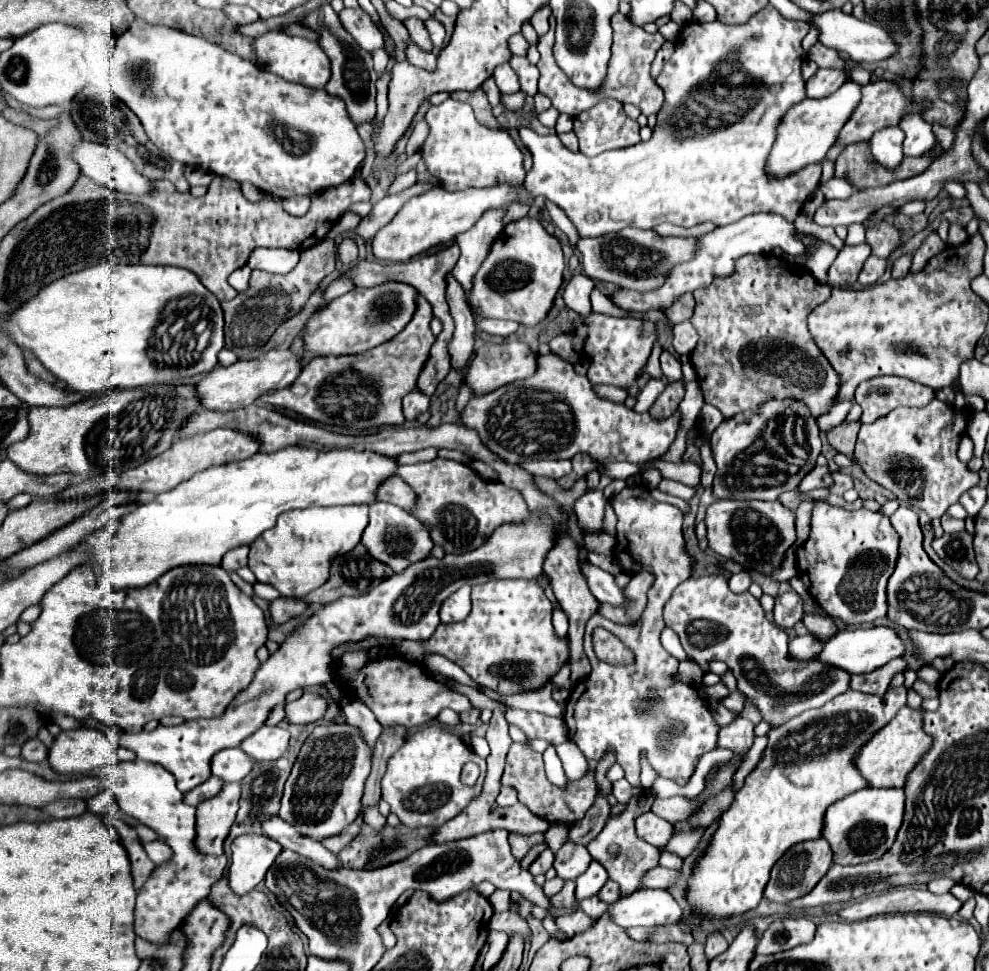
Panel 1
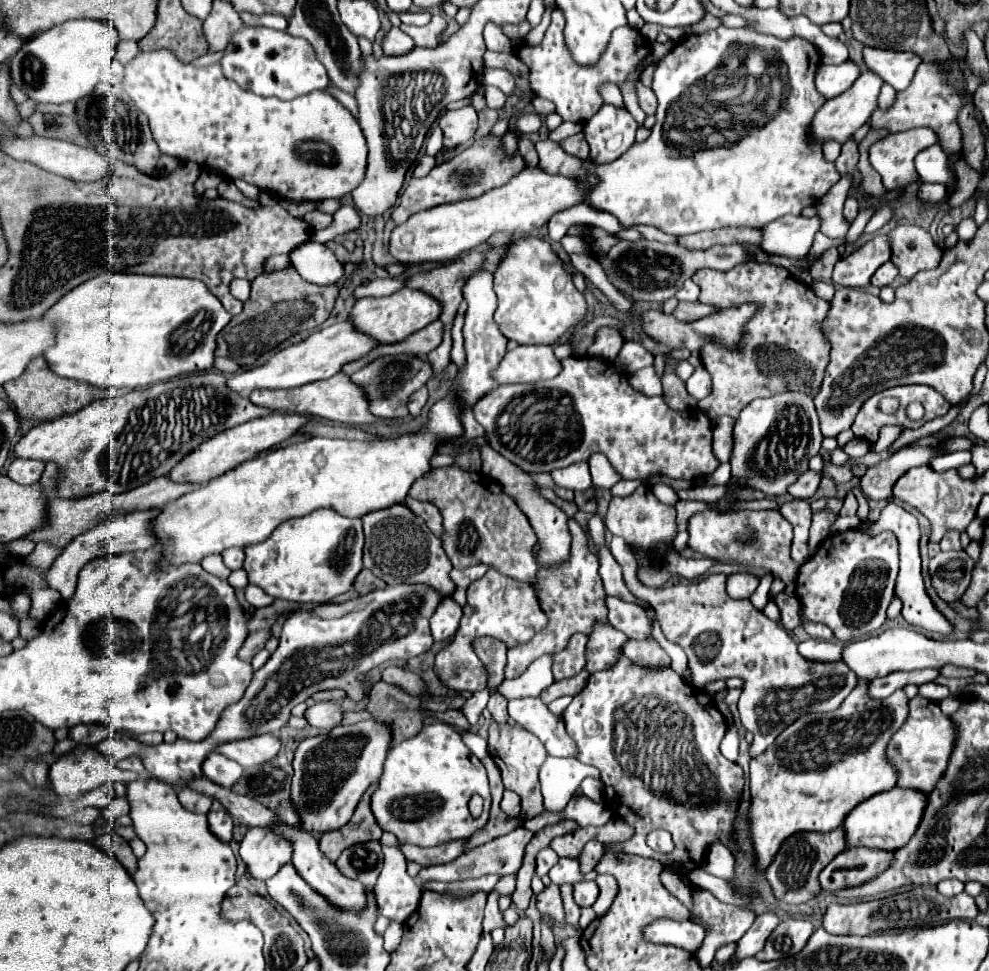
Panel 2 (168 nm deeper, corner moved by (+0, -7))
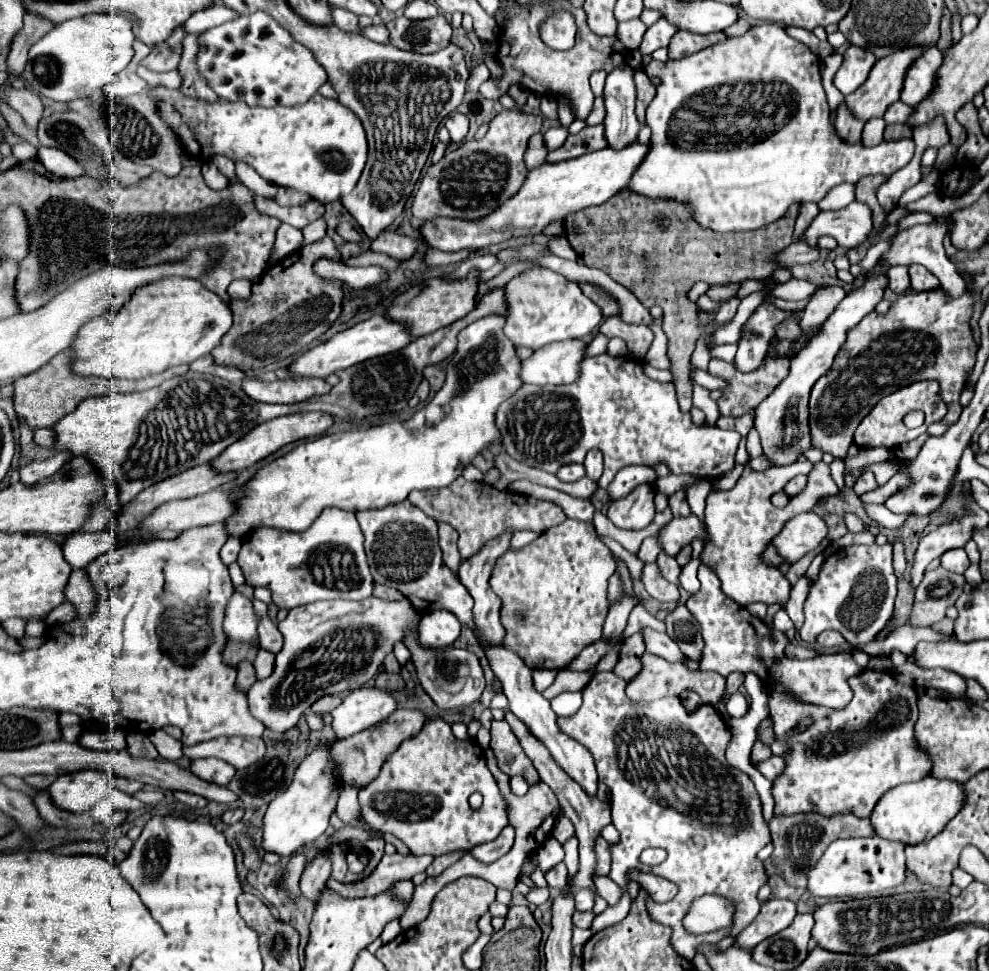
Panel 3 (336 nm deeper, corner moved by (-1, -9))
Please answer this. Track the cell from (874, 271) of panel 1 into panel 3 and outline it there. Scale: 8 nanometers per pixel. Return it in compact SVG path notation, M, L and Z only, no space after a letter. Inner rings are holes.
M893 266L887 276L889 276L889 290L893 290L895 294L903 294L909 290L911 280L907 266Z

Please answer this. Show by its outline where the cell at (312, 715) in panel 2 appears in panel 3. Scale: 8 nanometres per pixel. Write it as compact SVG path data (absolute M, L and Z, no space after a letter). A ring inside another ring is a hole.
M361 686L345 696L333 716L333 730L339 738L349 738L363 728L371 728L389 718L397 710L397 698L391 690L377 686Z

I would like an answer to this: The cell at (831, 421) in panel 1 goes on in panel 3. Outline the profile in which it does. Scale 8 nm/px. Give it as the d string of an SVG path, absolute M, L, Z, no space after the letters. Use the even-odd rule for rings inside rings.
M835 458L833 464L831 464L831 476L833 476L833 480L835 480L835 484L839 488L845 488L845 484L843 484L843 472L845 472L843 460L841 458Z

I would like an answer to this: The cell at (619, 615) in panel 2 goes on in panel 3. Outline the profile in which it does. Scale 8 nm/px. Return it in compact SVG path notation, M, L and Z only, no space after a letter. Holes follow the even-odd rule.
M643 628L641 630L645 636L645 644L647 644L647 652L657 654L661 658L665 658L667 662L687 662L687 656L679 650L677 642L673 642L667 634L651 630L651 628Z

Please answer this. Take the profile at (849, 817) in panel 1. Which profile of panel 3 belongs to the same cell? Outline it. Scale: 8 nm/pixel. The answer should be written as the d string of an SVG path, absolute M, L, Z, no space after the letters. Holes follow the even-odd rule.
M927 776L919 782L901 784L899 788L889 790L875 806L871 814L871 824L875 832L887 840L903 842L903 844L921 844L931 840L945 824L963 808L965 804L965 786L961 782L941 780L935 776Z

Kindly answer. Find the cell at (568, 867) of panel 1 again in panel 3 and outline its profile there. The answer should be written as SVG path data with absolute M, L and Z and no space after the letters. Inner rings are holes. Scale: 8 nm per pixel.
M561 862L555 868L551 868L549 872L545 872L545 880L547 880L549 888L563 890L565 888L565 880L567 880L567 868L565 868L565 864Z

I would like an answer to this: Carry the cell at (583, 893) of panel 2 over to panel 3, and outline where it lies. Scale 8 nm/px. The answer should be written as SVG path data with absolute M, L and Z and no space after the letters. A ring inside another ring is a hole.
M579 890L577 896L575 896L575 906L577 906L577 910L581 910L581 912L593 910L593 892L589 892L589 890Z

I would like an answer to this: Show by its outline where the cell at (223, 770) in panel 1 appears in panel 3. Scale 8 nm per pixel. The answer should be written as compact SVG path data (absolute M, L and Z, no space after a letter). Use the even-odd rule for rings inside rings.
M203 758L203 760L191 760L189 770L199 776L201 780L209 780L213 784L227 786L229 780L235 776L235 768L223 760L217 758Z

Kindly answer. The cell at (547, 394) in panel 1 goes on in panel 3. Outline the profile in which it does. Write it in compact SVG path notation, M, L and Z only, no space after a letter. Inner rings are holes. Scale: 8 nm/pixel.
M601 354L585 358L581 362L581 376L573 384L563 386L533 386L523 384L511 398L507 398L497 410L497 428L503 436L505 452L527 466L541 468L555 474L561 466L571 462L583 462L585 454L593 448L603 452L605 472L599 480L601 488L607 488L615 474L631 464L655 466L665 462L673 474L695 474L701 478L717 478L735 466L735 452L741 434L735 430L721 430L717 426L699 428L691 422L691 416L681 412L675 398L673 384L661 384L645 376L643 362L633 356Z

